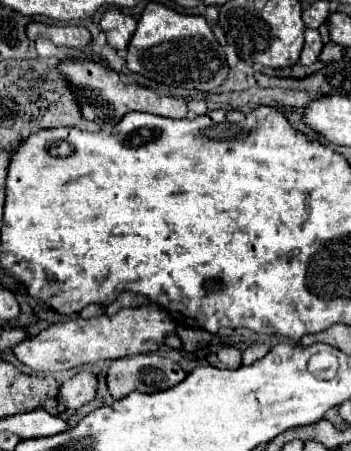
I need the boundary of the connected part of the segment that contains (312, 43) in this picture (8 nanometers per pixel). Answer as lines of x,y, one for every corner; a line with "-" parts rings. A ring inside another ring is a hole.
305,29
305,45
303,45
299,63
301,65
315,63
317,57
319,57
319,53
321,53
321,49
323,49
323,43
321,43
319,31
317,29

